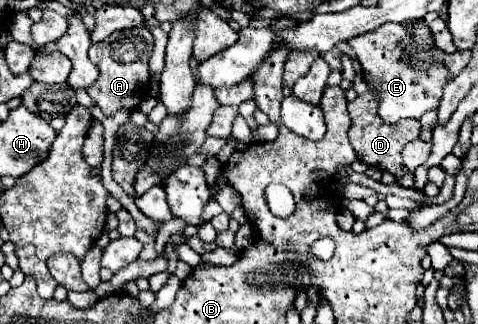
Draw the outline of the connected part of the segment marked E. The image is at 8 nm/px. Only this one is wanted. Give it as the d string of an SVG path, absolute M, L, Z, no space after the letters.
M388 23L372 33L354 37L348 45L356 51L356 57L364 71L364 81L368 89L376 95L378 117L384 123L398 123L400 119L420 119L426 111L436 109L442 97L442 89L452 81L452 73L436 59L430 61L428 69L422 71L412 65L406 55L406 47L412 43L412 35L400 23Z

